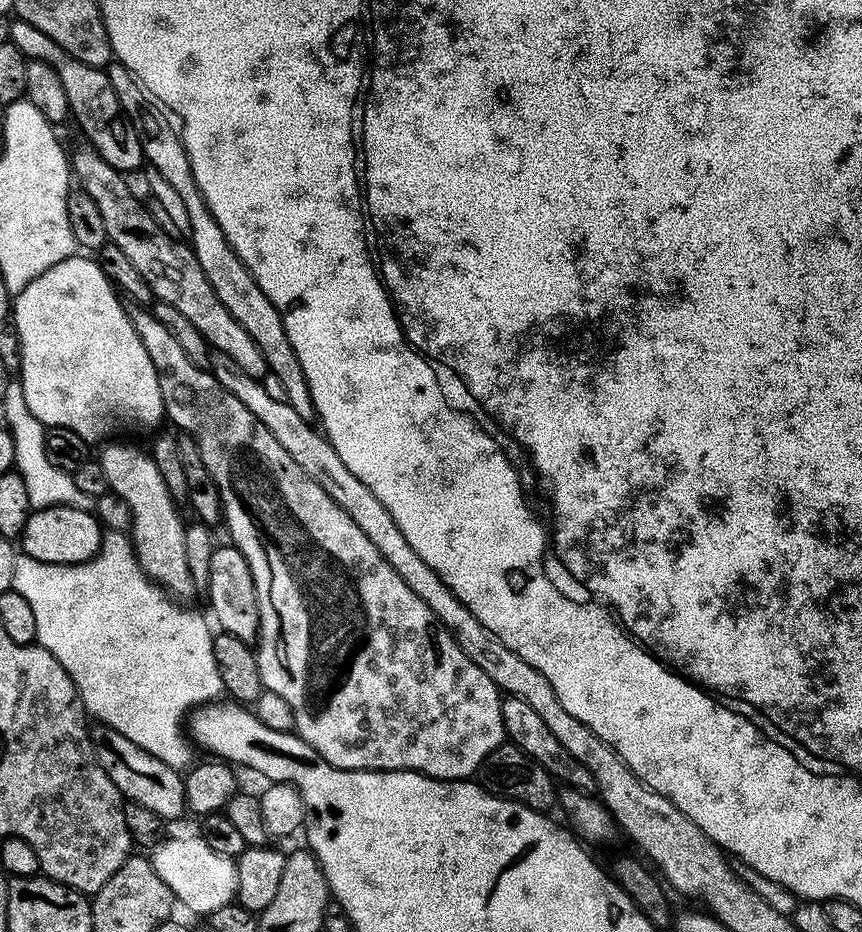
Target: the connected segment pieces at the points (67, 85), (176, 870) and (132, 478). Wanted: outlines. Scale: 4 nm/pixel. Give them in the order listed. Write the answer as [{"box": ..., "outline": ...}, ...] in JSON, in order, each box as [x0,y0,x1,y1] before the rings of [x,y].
[{"box":[7,18,145,174],"outline":[[[12,18],[9,22],[7,39],[14,46],[18,46],[18,50],[22,50],[22,54],[28,60],[46,62],[46,66],[53,67],[54,74],[58,74],[58,79],[66,90],[66,102],[71,119],[73,121],[76,119],[88,138],[87,143],[96,149],[108,167],[125,174],[140,166],[143,167],[145,159],[141,143],[138,142],[136,128],[129,122],[128,116],[122,110],[105,69],[86,66],[85,63],[78,62],[78,58],[66,54],[66,50],[62,50],[62,46],[58,46],[54,38],[42,34],[42,30],[30,26],[30,22],[19,18]]]},{"box":[150,835,238,914],"outline":[[[199,835],[180,836],[160,846],[152,852],[157,851],[151,854],[150,861],[159,878],[166,882],[181,905],[184,903],[192,912],[215,914],[236,900],[238,876],[233,857],[214,854],[214,850],[210,850]]]},{"box":[98,442,193,597],"outline":[[[112,442],[104,453],[99,453],[98,459],[109,489],[122,498],[132,515],[130,539],[140,569],[173,597],[193,595],[190,566],[186,566],[186,524],[180,521],[177,501],[173,500],[166,482],[162,482],[162,474],[151,455],[139,447],[135,452],[120,452],[120,442]]]}]

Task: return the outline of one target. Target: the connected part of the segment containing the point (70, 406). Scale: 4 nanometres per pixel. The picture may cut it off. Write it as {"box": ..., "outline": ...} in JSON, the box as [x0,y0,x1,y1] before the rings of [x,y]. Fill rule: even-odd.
{"box":[10,254,166,442],"outline":[[[75,254],[58,262],[15,293],[10,320],[20,339],[18,383],[30,412],[48,428],[69,428],[95,442],[115,428],[152,428],[166,413],[154,362],[134,330],[131,315],[124,313],[121,297],[99,263],[84,256]]]}

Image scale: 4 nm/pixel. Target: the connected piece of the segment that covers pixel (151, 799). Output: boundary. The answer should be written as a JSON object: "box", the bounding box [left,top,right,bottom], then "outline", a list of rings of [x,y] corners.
{"box":[90,726,185,822],"outline":[[[96,726],[91,729],[90,735],[96,760],[102,766],[102,770],[106,770],[110,782],[118,786],[125,801],[132,801],[138,806],[152,810],[164,822],[185,815],[184,777],[177,769],[166,766],[166,762],[154,758],[146,750],[142,750],[142,746],[130,742],[130,738],[118,734],[118,730],[113,728]]]}

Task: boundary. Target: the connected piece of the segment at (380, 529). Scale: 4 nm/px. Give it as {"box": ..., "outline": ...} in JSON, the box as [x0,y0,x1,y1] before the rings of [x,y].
{"box":[210,349,449,596],"outline":[[[216,349],[211,351],[210,371],[216,381],[228,393],[238,398],[266,426],[270,434],[278,439],[278,444],[290,454],[294,462],[302,466],[304,473],[314,478],[322,486],[322,490],[330,494],[330,498],[333,498],[338,506],[346,510],[355,525],[366,534],[366,538],[378,547],[378,552],[390,562],[394,570],[398,571],[399,577],[406,582],[410,590],[418,596],[420,592],[448,591],[449,588],[438,578],[437,572],[431,570],[430,566],[423,562],[414,548],[406,541],[405,535],[398,530],[397,523],[391,518],[389,511],[378,502],[377,496],[370,488],[350,472],[349,467],[342,462],[342,458],[338,456],[337,451],[321,431],[317,429],[315,431],[309,421],[299,417],[287,401],[277,402],[270,397],[266,393],[263,381],[250,378],[244,370],[234,364],[234,358],[227,357],[223,352]]]}

